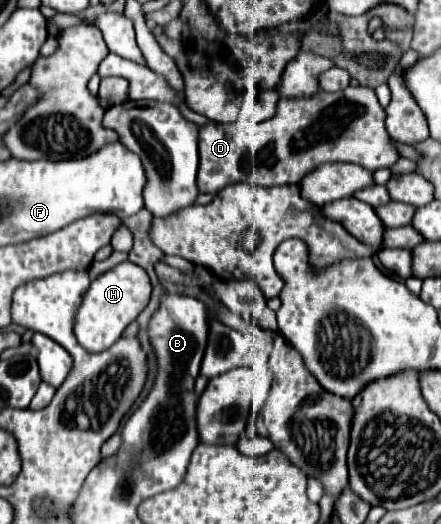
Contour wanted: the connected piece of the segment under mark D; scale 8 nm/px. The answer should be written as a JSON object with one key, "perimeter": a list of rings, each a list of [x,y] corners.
{"perimeter":[[[347,86],[341,92],[317,92],[307,98],[279,98],[277,114],[261,122],[257,128],[239,124],[209,124],[199,132],[199,172],[197,186],[203,194],[217,194],[225,186],[237,182],[249,182],[257,186],[283,186],[297,184],[307,172],[325,162],[351,162],[367,170],[391,168],[397,162],[397,152],[385,128],[385,110],[377,102],[377,96],[367,86]]]}

